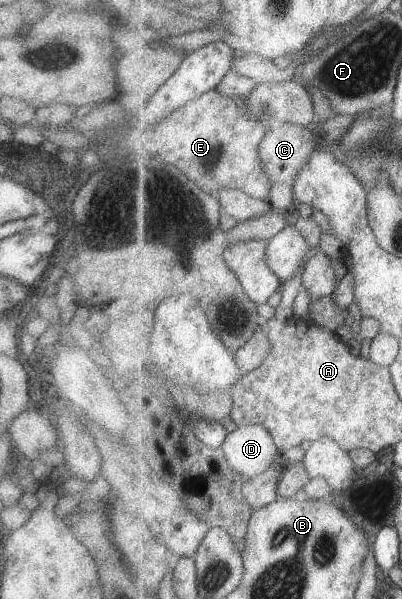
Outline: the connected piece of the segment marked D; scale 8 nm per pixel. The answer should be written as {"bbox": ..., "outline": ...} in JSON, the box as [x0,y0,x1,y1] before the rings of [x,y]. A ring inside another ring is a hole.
{"bbox":[222,423,278,479],"outline":[[[262,423],[229,432],[222,449],[229,469],[242,479],[266,473],[278,455],[274,437]]]}

